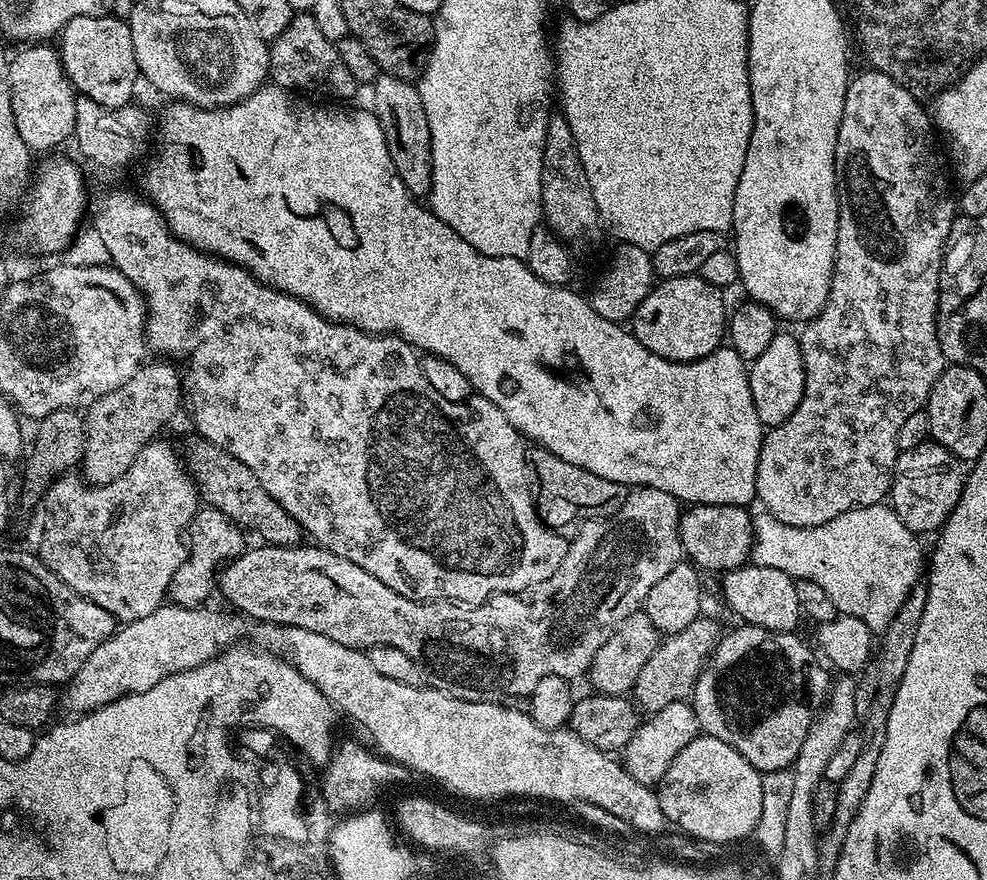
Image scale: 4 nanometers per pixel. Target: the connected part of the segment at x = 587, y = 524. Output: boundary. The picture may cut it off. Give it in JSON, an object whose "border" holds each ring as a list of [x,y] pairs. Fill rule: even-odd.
{"border":[[[636,488],[629,491],[627,498],[622,502],[619,510],[613,516],[601,524],[599,520],[585,520],[575,529],[576,537],[571,537],[566,554],[560,557],[560,565],[554,574],[546,582],[542,582],[536,588],[529,588],[527,592],[519,594],[515,592],[497,592],[496,595],[488,597],[483,604],[457,604],[455,602],[425,602],[422,600],[407,600],[402,594],[390,590],[386,582],[378,582],[374,574],[366,574],[362,566],[354,566],[346,558],[334,554],[330,550],[319,546],[304,548],[305,546],[293,546],[291,548],[278,548],[275,544],[265,543],[264,548],[252,548],[240,553],[235,560],[229,560],[224,565],[218,576],[218,592],[221,592],[230,603],[233,604],[237,613],[243,614],[249,621],[261,624],[289,624],[298,626],[302,630],[314,630],[314,634],[322,634],[326,638],[334,638],[334,642],[342,642],[342,646],[350,646],[367,650],[374,646],[394,646],[394,650],[402,650],[402,654],[410,654],[414,663],[419,664],[425,673],[432,675],[431,687],[437,688],[439,692],[450,694],[454,698],[463,700],[487,700],[489,702],[500,702],[503,696],[521,696],[527,698],[532,695],[534,686],[542,682],[542,678],[551,676],[561,676],[570,681],[575,681],[576,676],[583,677],[592,665],[594,654],[602,650],[606,643],[606,638],[630,618],[630,614],[641,611],[646,594],[650,594],[650,589],[661,580],[669,570],[674,570],[685,559],[684,547],[680,541],[680,518],[682,515],[681,501],[675,500],[666,490],[654,490],[653,488]]]}

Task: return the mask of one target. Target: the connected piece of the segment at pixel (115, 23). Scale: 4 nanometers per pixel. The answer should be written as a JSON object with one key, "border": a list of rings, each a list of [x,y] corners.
{"border":[[[109,14],[107,16],[79,16],[70,18],[58,34],[58,51],[64,72],[79,95],[98,102],[103,108],[126,108],[133,103],[132,95],[136,92],[136,80],[140,76],[140,67],[134,58],[134,42],[130,30],[123,19]]]}

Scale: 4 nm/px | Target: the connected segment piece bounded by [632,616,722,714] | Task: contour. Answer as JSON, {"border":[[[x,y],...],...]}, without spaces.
{"border":[[[701,616],[690,622],[690,625],[678,634],[665,637],[638,674],[632,698],[639,709],[651,714],[662,710],[672,702],[685,701],[691,695],[692,688],[721,635],[722,628],[719,628],[714,619]]]}

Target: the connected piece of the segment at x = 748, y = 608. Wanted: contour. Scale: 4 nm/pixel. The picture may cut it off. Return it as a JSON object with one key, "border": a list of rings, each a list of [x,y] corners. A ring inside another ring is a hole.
{"border":[[[748,563],[723,575],[722,592],[731,610],[743,623],[756,625],[771,632],[793,632],[802,620],[795,580],[785,571]]]}

